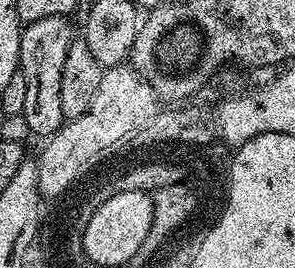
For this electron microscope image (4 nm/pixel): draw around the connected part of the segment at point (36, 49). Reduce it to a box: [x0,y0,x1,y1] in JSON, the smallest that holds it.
[19,16,75,138]

